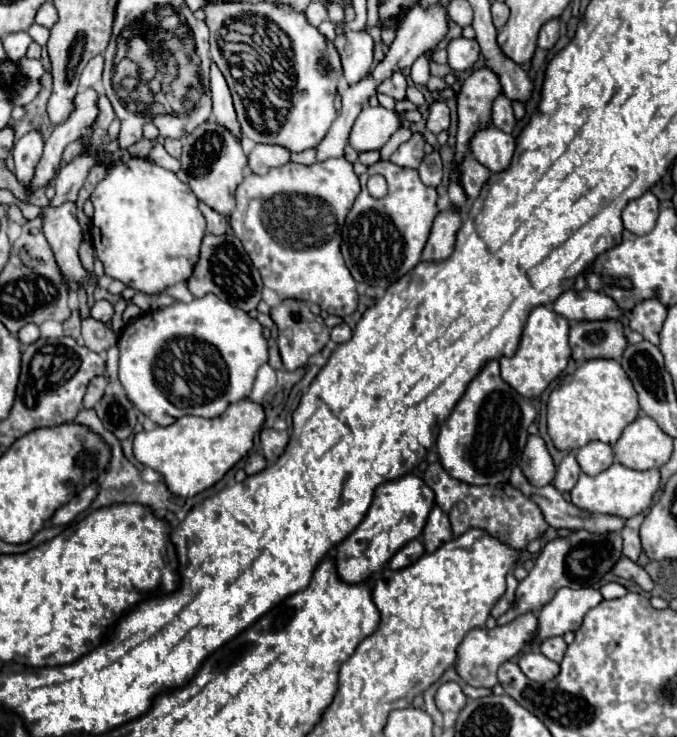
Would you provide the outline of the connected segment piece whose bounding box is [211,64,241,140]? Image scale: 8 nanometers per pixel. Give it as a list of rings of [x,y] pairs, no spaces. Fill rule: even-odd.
[[[211,64],[211,94],[213,94],[213,114],[217,118],[217,124],[223,124],[223,128],[227,128],[237,140],[241,140],[241,128],[231,102],[227,82],[215,64]]]

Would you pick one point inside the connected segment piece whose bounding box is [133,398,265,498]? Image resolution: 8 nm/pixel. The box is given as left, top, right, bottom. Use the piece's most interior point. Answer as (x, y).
(192, 454)

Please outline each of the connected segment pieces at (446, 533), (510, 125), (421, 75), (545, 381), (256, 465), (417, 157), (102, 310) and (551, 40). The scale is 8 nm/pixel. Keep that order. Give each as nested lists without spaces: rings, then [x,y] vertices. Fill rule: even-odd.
[[[433,506],[433,510],[429,512],[429,518],[427,518],[427,524],[423,528],[423,534],[421,534],[425,550],[435,552],[439,546],[443,546],[451,538],[453,536],[451,536],[451,526],[449,526],[447,514],[439,506]]]
[[[503,94],[497,96],[497,100],[493,102],[493,116],[491,122],[495,124],[495,128],[499,128],[501,132],[511,134],[515,128],[515,118],[513,118],[513,108],[511,108],[511,100],[505,98]]]
[[[419,56],[419,60],[415,60],[415,64],[411,66],[411,80],[417,86],[427,84],[427,80],[429,80],[429,60],[427,60],[427,56]]]
[[[537,306],[529,314],[517,352],[513,356],[499,358],[501,378],[525,398],[541,396],[541,392],[549,386],[549,382],[557,378],[567,366],[567,360],[571,356],[567,336],[569,336],[569,322],[557,312],[553,312],[549,306]]]
[[[249,454],[249,458],[247,458],[247,462],[245,462],[245,474],[247,476],[253,476],[255,472],[261,472],[263,468],[267,468],[267,462],[265,462],[265,458],[261,456],[261,454]]]
[[[413,134],[413,138],[405,144],[401,144],[393,154],[391,154],[391,162],[403,168],[419,168],[421,160],[423,160],[425,152],[423,152],[423,138],[419,134]]]
[[[97,300],[97,302],[93,304],[93,308],[91,308],[91,318],[99,320],[99,322],[103,322],[103,324],[109,324],[111,316],[113,316],[113,306],[111,306],[107,300]]]
[[[553,18],[547,24],[543,24],[543,28],[539,30],[539,48],[545,48],[545,50],[553,48],[557,38],[559,38],[559,22]]]

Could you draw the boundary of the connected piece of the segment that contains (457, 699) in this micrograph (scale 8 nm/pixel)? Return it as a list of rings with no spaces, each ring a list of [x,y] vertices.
[[[445,682],[435,694],[435,704],[441,712],[461,712],[467,702],[467,696],[461,692],[457,682]]]

